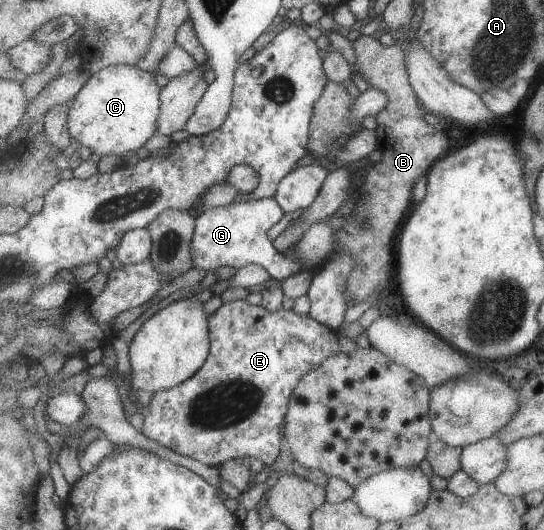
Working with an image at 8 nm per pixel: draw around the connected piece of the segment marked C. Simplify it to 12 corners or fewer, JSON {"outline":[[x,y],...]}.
{"outline":[[131,65],[93,74],[73,139],[101,156],[143,152],[163,88]]}

